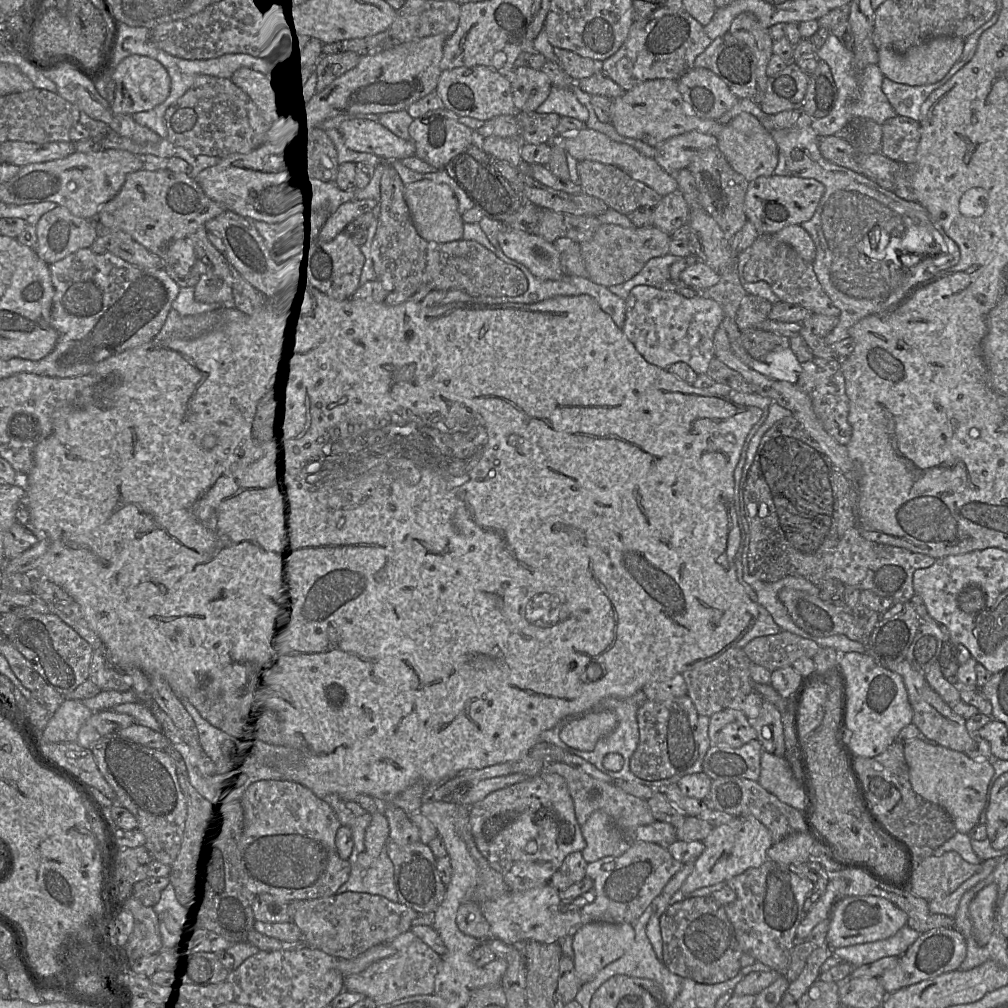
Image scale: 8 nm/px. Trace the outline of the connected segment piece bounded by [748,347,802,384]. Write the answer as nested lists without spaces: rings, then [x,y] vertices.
[[[790,347],[772,351],[763,359],[753,358],[748,366],[769,378],[795,384],[802,372],[802,364]]]

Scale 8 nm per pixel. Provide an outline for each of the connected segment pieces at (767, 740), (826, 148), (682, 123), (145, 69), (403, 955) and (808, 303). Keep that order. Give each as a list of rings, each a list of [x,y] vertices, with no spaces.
[[[763,701],[759,714],[748,718],[748,723],[756,731],[756,739],[764,751],[784,757],[786,748],[781,713],[773,704]]]
[[[844,135],[821,136],[818,145],[825,159],[856,173],[862,172],[858,163],[858,152]]]
[[[647,80],[611,100],[610,123],[618,134],[640,140],[653,147],[671,137],[690,131],[717,137],[724,126],[716,120],[704,119],[695,115],[683,101],[677,80]]]
[[[130,55],[113,70],[107,84],[107,101],[115,114],[134,115],[162,104],[169,96],[171,79],[157,60],[144,55]]]
[[[406,931],[398,935],[389,943],[395,947],[396,953],[392,956],[374,962],[360,973],[345,977],[345,990],[354,993],[361,993],[365,995],[366,998],[373,999],[378,1006],[389,1004],[393,1001],[410,996],[433,994],[435,978],[440,968],[442,957],[424,943],[419,937],[417,937],[412,931]]]
[[[759,234],[751,245],[751,256],[744,266],[743,276],[747,282],[765,281],[780,301],[800,305],[815,314],[840,316],[840,310],[832,303],[819,283],[812,262],[802,259],[788,244],[773,234]]]

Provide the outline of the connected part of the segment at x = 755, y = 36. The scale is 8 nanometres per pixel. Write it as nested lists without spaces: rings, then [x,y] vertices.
[[[751,12],[740,13],[731,23],[728,33],[745,43],[756,58],[757,90],[752,100],[759,105],[768,82],[766,68],[773,55],[773,39],[769,29],[763,27]]]

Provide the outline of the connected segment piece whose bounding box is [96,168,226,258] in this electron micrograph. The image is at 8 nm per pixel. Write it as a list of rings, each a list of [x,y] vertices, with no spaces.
[[[140,169],[126,176],[121,191],[103,205],[97,220],[108,229],[118,229],[162,258],[175,240],[186,239],[199,227],[226,209],[209,198],[194,177],[169,169]]]

